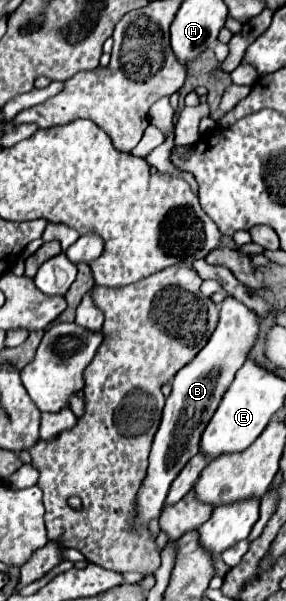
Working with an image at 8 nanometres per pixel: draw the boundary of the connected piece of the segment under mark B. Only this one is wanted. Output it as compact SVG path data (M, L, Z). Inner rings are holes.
M227 298L221 304L219 324L209 338L207 346L191 360L185 368L181 368L173 378L173 390L167 398L161 426L155 434L153 448L149 454L149 472L137 496L137 524L147 524L153 518L159 518L161 508L165 504L165 496L169 492L169 484L177 478L181 468L199 452L201 432L209 424L213 412L217 410L223 394L231 386L237 370L247 360L247 354L255 346L259 336L259 318L245 304L235 298Z

